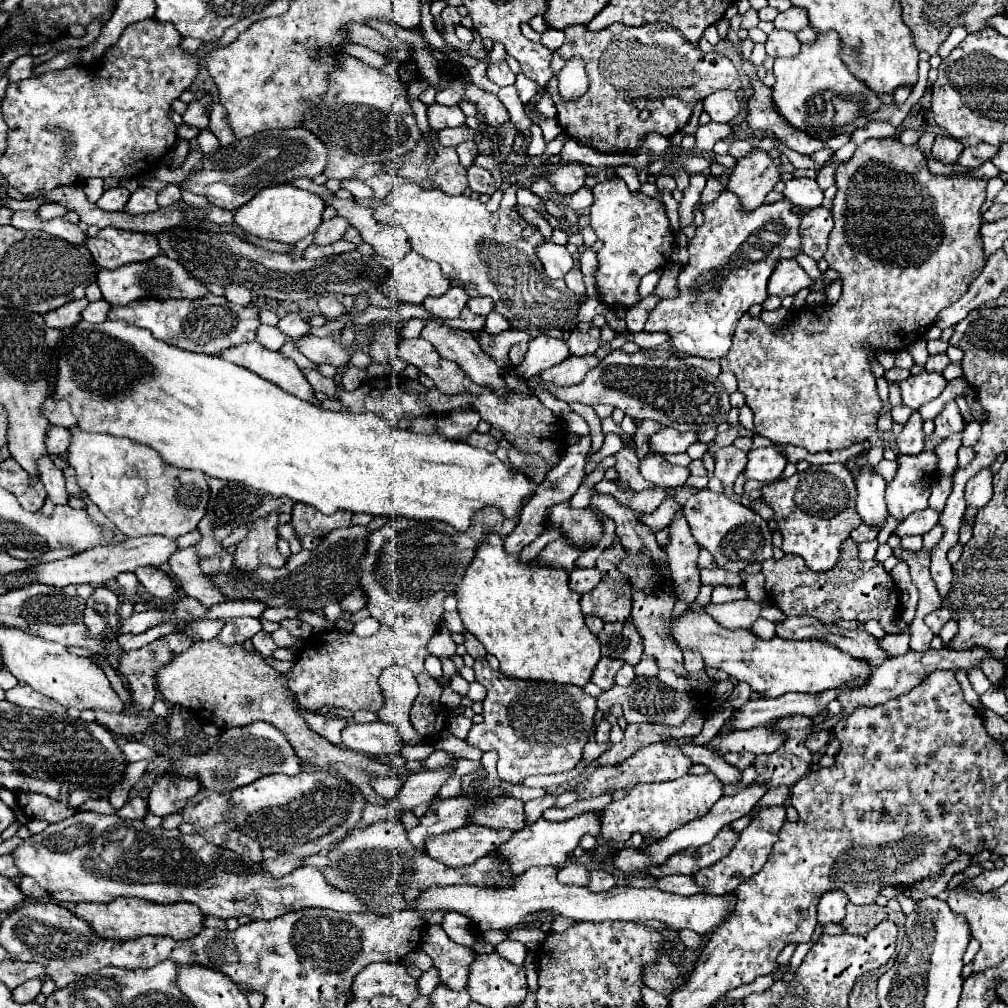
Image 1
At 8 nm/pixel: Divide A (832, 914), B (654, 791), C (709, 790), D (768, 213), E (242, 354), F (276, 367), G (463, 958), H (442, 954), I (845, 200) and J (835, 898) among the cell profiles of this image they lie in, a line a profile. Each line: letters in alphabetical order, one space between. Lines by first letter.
A J
B C
D
E F
G H
I

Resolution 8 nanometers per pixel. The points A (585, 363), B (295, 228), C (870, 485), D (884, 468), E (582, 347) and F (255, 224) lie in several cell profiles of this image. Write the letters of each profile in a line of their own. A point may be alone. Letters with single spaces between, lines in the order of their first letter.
A
B F
C
D
E

